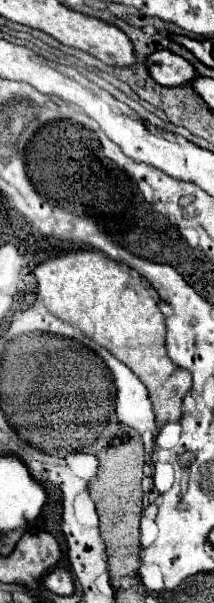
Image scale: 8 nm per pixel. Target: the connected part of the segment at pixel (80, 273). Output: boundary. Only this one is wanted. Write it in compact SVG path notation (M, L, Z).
M97 250L53 258L37 266L35 276L39 284L37 294L53 316L81 328L85 336L105 346L147 386L157 414L157 428L163 428L167 422L179 422L183 396L191 390L191 372L179 368L167 356L165 316L141 278L133 276L127 264L115 262Z

